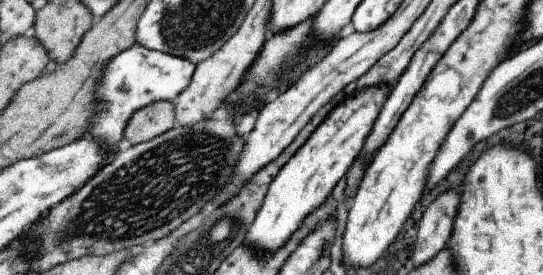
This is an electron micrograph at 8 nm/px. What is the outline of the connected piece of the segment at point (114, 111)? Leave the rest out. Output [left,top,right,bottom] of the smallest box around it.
[88,43,198,157]

